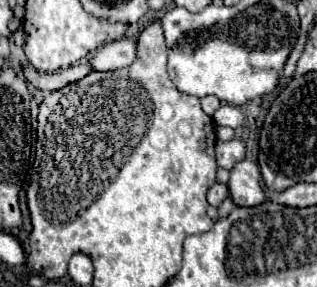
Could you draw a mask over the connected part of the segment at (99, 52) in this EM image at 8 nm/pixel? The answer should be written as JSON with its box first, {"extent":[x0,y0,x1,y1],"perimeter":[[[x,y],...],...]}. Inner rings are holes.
{"extent":[90,39,136,71],"perimeter":[[[118,39],[96,49],[90,65],[94,71],[116,71],[136,61],[136,39]]]}

